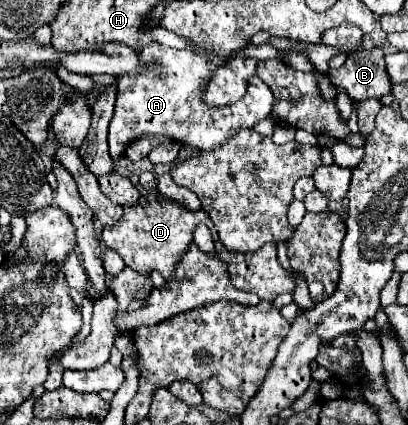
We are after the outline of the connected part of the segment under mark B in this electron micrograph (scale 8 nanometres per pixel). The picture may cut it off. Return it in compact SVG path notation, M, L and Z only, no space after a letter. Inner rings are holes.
M377 47L351 53L341 69L329 71L329 79L335 87L345 87L353 101L383 97L391 91L383 51Z

